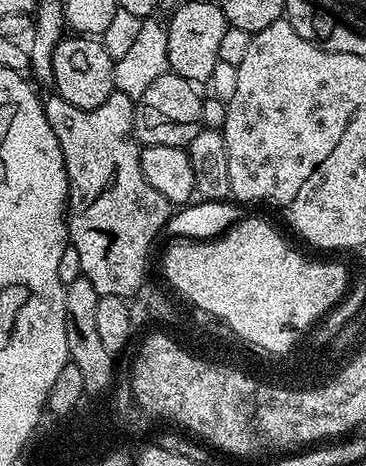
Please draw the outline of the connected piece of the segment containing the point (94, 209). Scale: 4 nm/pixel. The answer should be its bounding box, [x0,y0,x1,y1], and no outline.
[44,91,170,298]

